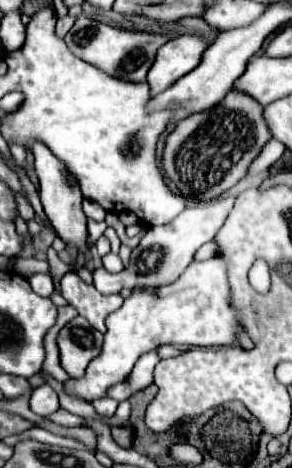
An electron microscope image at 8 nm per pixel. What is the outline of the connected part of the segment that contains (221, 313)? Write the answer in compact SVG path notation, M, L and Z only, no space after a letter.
M223 257L191 263L185 273L171 285L161 287L135 287L131 297L111 313L105 321L107 333L103 341L103 353L93 359L83 379L71 379L65 383L67 395L77 395L85 401L95 401L107 395L107 389L121 383L137 363L137 359L161 345L188 347L213 347L235 345L243 331L241 319L233 309L227 293L227 265Z

